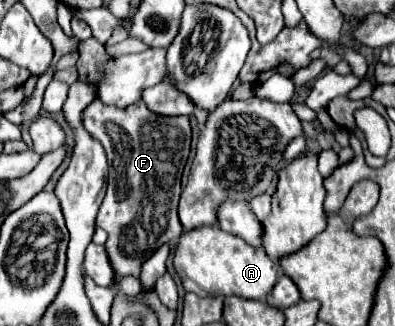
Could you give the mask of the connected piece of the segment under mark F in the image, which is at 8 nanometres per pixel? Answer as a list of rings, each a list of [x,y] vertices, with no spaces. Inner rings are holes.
[[[99,98],[93,100],[83,112],[83,126],[91,134],[91,138],[99,140],[105,148],[107,162],[109,162],[109,182],[107,182],[107,196],[97,214],[97,226],[107,232],[107,254],[111,256],[111,268],[115,268],[113,286],[123,276],[139,278],[141,264],[163,244],[177,242],[183,234],[183,226],[179,224],[177,204],[181,196],[181,176],[185,162],[189,158],[189,144],[191,144],[191,126],[189,116],[155,116],[149,108],[139,100],[127,108],[115,108],[103,104]]]

